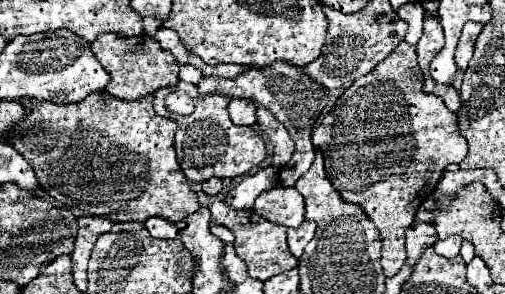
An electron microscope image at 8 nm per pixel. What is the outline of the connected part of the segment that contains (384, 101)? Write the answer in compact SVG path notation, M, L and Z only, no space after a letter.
M401 41L393 53L375 65L365 77L357 79L335 101L335 107L325 115L321 125L313 131L311 139L323 151L325 171L331 185L343 201L357 203L381 233L381 267L387 277L395 275L405 263L405 231L415 221L421 203L433 193L449 163L461 163L467 155L467 141L461 137L457 117L441 103L441 97L423 91L423 71L417 63L415 47Z

